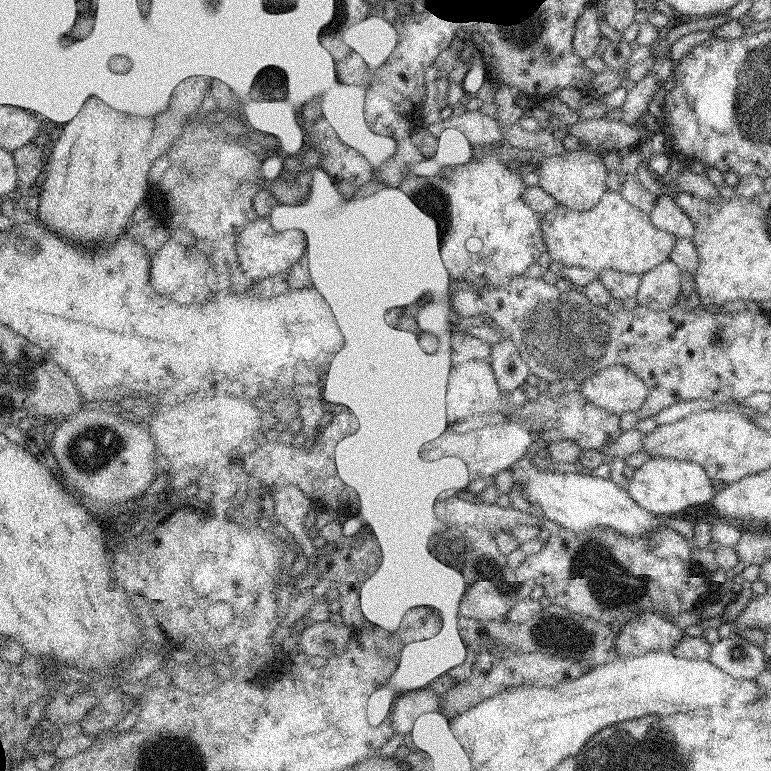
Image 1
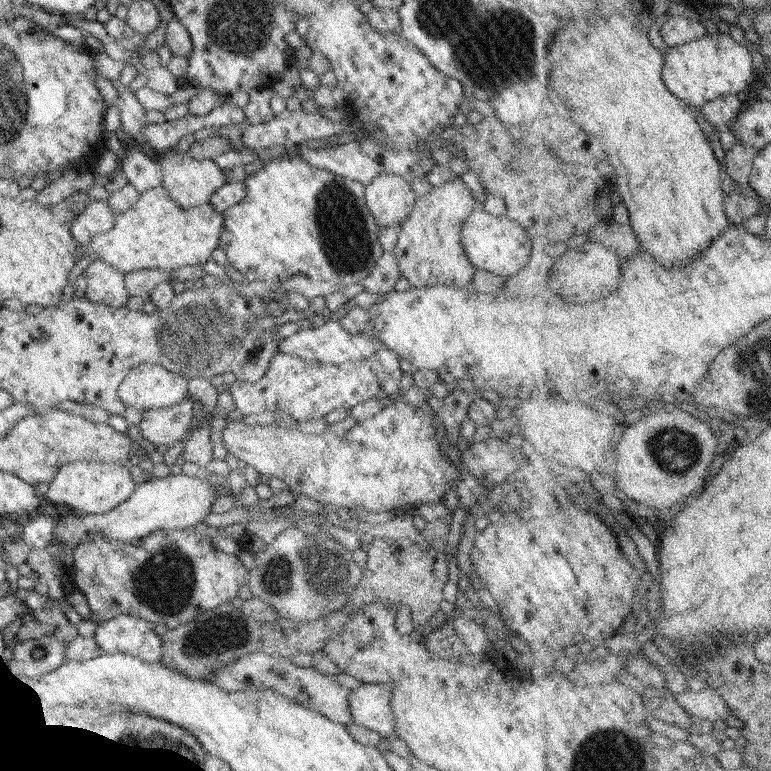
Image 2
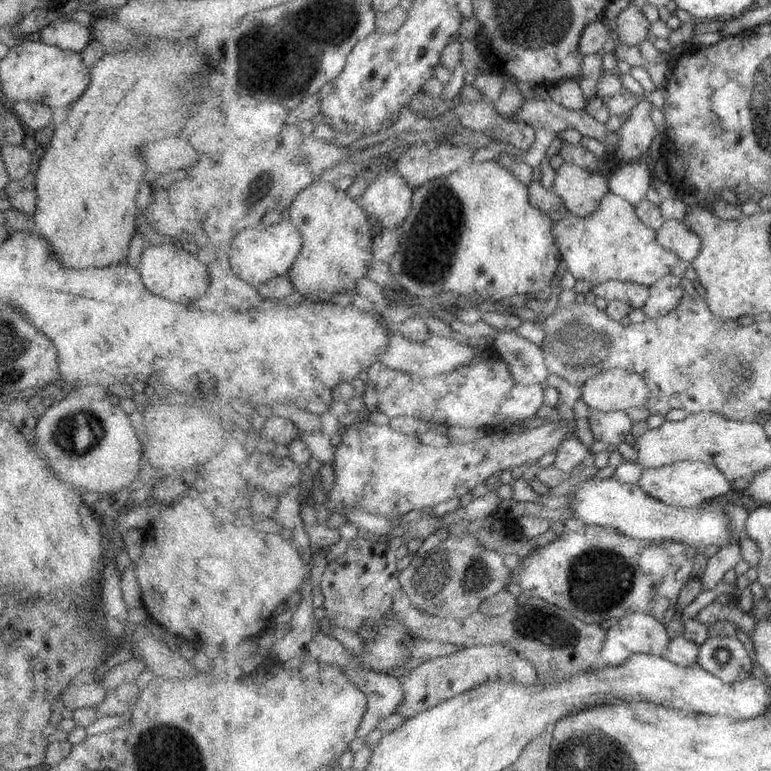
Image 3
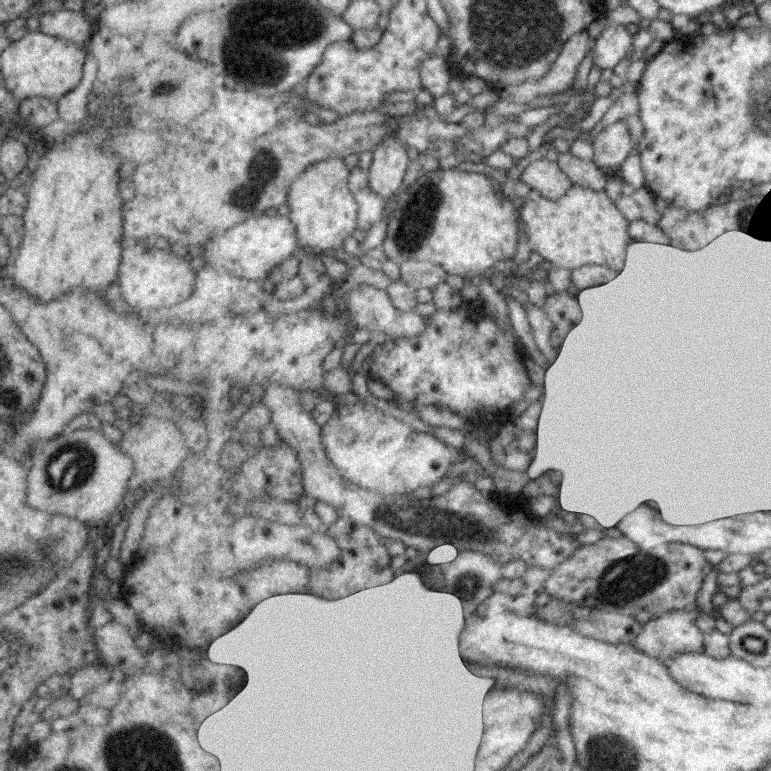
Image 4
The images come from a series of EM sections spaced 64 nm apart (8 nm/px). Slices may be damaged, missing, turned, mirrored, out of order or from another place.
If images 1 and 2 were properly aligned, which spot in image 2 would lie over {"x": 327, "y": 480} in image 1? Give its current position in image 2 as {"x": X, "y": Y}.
{"x": 434, "y": 480}

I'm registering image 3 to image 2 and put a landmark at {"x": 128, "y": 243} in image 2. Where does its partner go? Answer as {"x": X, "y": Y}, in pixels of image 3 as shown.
{"x": 647, "y": 259}

